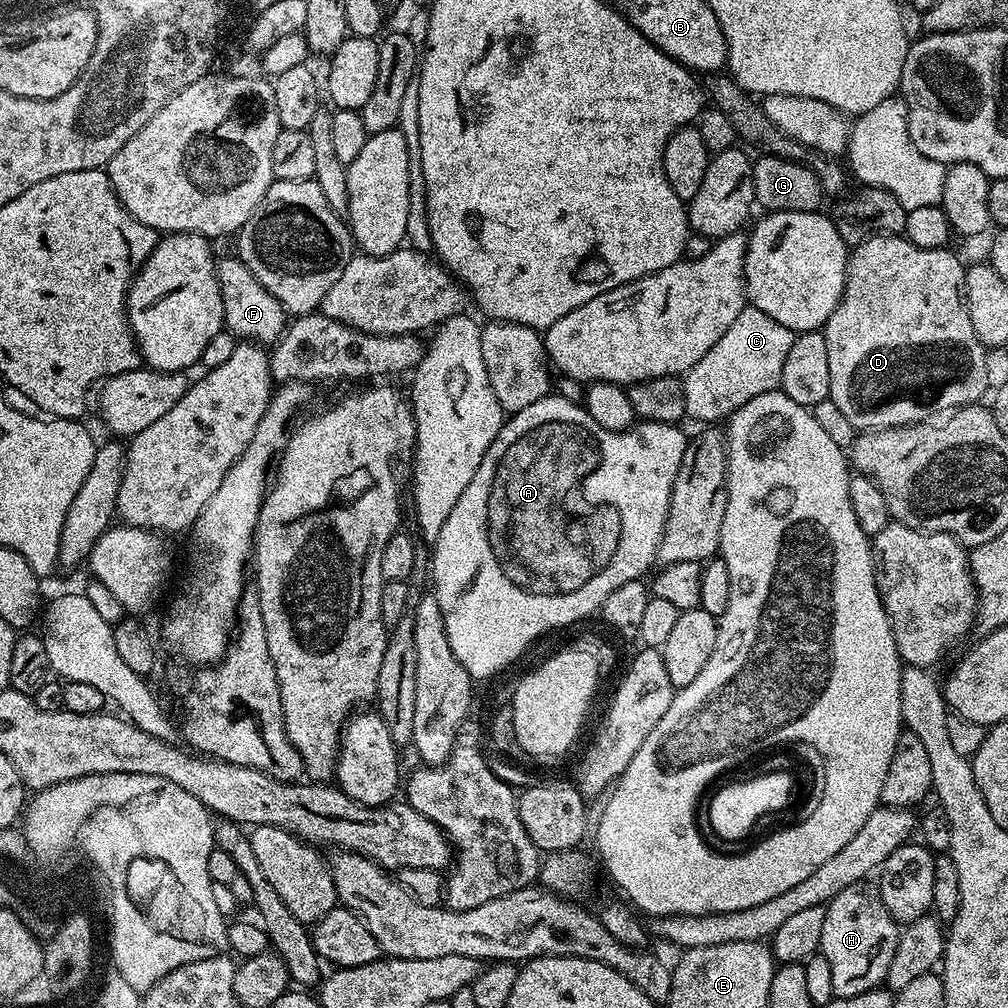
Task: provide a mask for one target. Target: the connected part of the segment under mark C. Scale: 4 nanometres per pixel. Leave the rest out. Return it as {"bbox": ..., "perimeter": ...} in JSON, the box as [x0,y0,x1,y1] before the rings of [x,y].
{"bbox":[683,306,797,422],"perimeter":[[[745,306],[734,318],[730,330],[706,350],[702,362],[698,362],[683,377],[686,394],[686,413],[700,422],[724,422],[750,398],[758,394],[774,392],[780,388],[782,366],[786,366],[786,354],[797,338],[782,322],[774,322],[770,314]]]}

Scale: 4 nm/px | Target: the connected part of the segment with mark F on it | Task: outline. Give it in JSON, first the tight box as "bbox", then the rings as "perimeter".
{"bbox":[216,254,290,346],"perimeter":[[[232,254],[225,260],[217,259],[216,277],[218,290],[222,294],[225,329],[234,333],[240,342],[251,342],[261,346],[275,344],[290,323],[289,313],[284,311],[278,298],[274,298],[274,294],[270,294],[270,290],[266,290],[266,286],[262,286],[262,282],[258,282],[254,274],[250,274],[248,267],[240,261],[239,255]]]}

